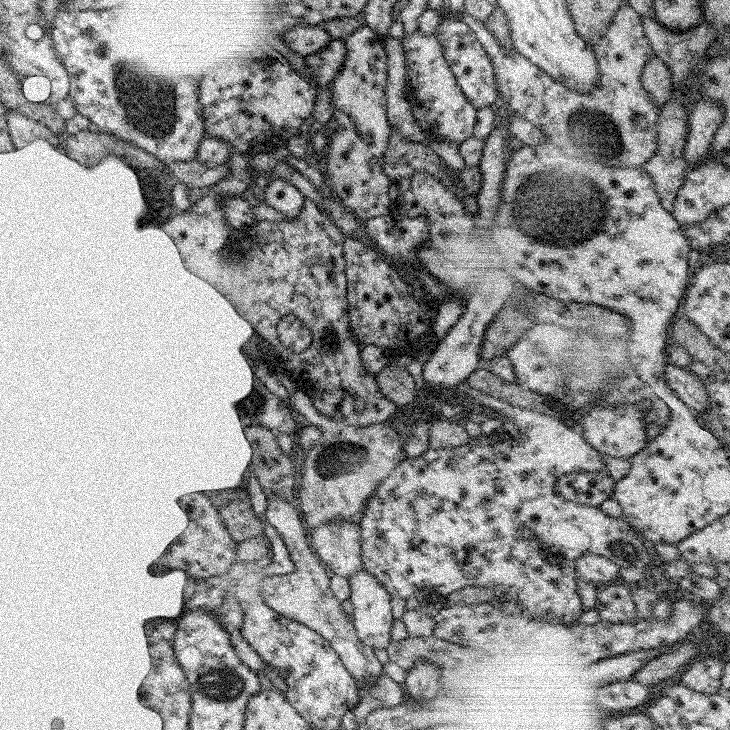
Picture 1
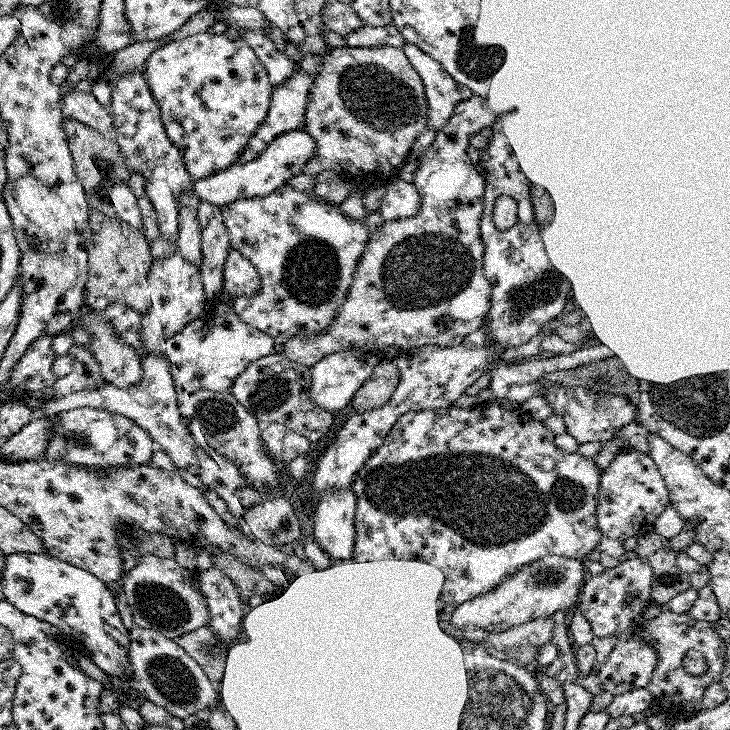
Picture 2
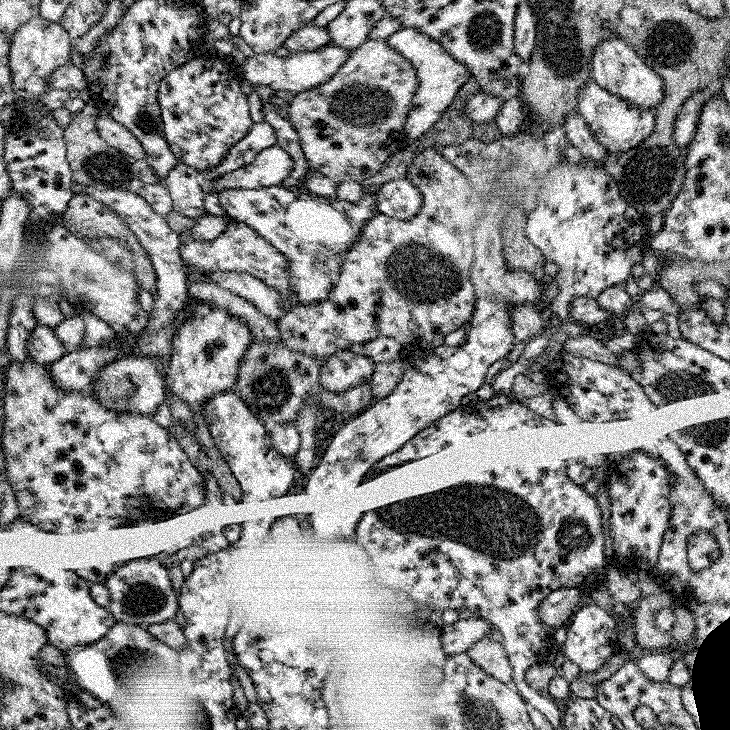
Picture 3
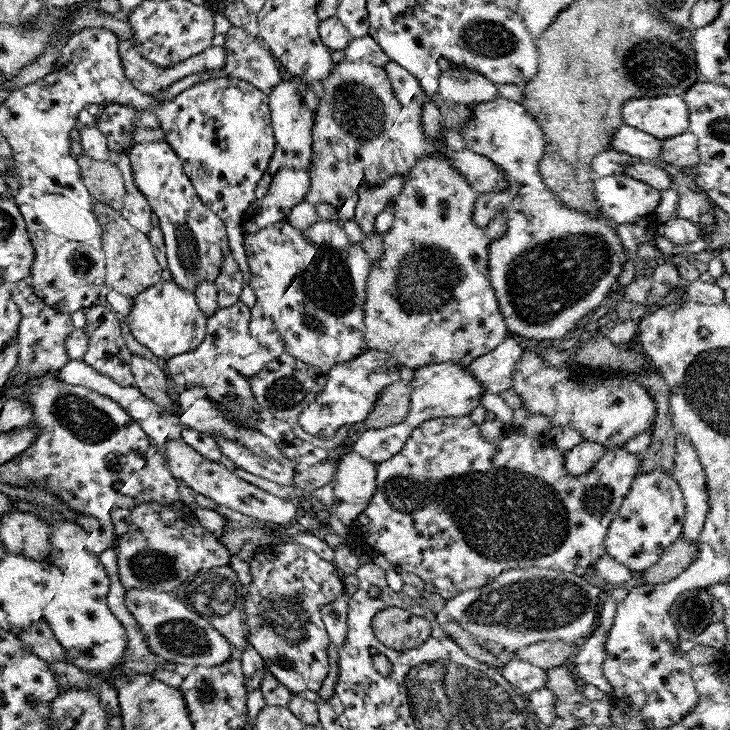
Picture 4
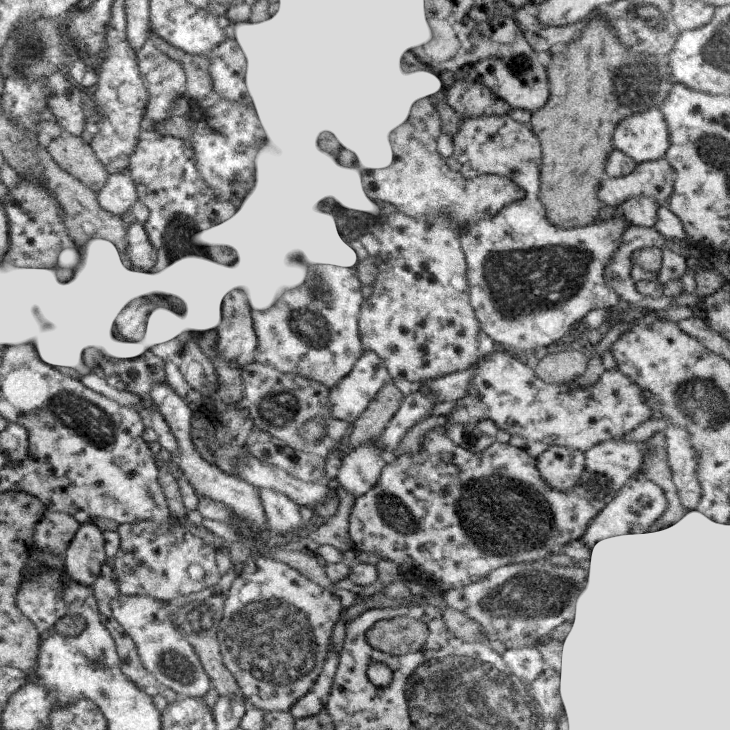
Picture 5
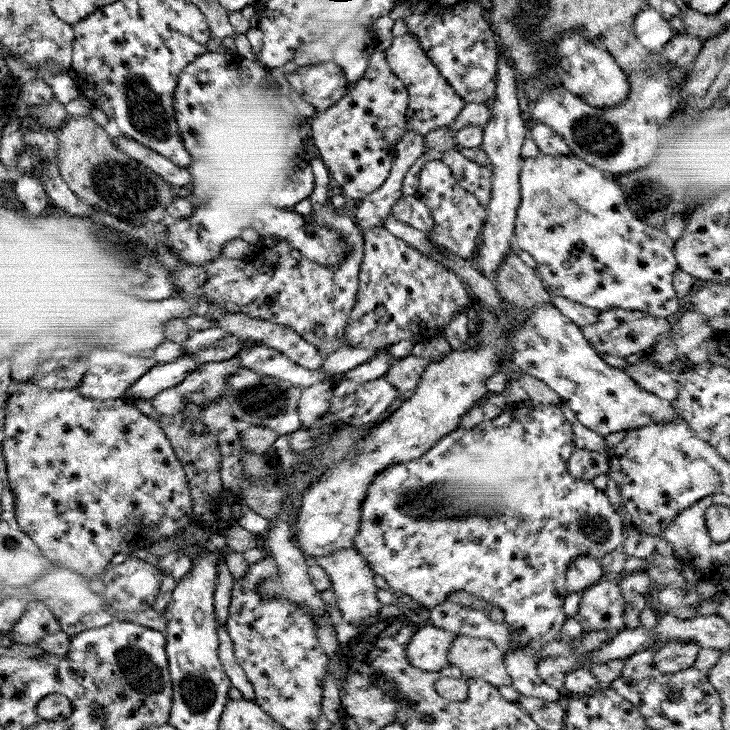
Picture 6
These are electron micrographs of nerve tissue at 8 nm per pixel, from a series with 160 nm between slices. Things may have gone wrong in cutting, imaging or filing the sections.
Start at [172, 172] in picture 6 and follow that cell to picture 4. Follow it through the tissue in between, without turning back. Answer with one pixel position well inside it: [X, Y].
[94, 144]

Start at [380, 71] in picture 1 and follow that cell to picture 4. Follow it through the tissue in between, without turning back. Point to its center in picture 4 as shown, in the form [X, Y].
[352, 7]

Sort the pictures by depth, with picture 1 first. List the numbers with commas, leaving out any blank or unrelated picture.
1, 6, 3, 2, 4, 5

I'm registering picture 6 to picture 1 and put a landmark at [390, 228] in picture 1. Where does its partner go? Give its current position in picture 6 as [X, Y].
[392, 205]

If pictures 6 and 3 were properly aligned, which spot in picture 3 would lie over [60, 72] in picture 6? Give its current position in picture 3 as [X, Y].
[64, 82]

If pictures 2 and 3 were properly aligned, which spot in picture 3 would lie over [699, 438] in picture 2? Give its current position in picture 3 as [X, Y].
[702, 455]

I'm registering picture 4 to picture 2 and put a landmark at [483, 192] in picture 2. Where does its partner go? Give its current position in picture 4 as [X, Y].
[477, 188]

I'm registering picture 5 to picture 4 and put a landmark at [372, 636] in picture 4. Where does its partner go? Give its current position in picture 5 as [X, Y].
[370, 647]

